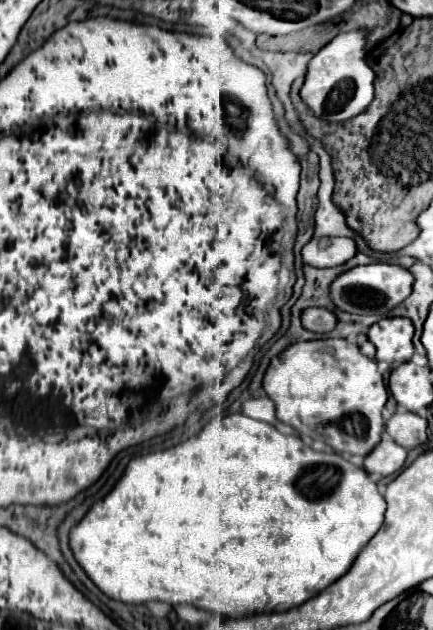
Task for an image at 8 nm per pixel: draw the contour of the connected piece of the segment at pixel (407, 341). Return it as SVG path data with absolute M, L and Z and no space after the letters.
M383 318L369 328L369 340L377 348L377 360L387 364L409 362L413 356L413 324L407 318Z

